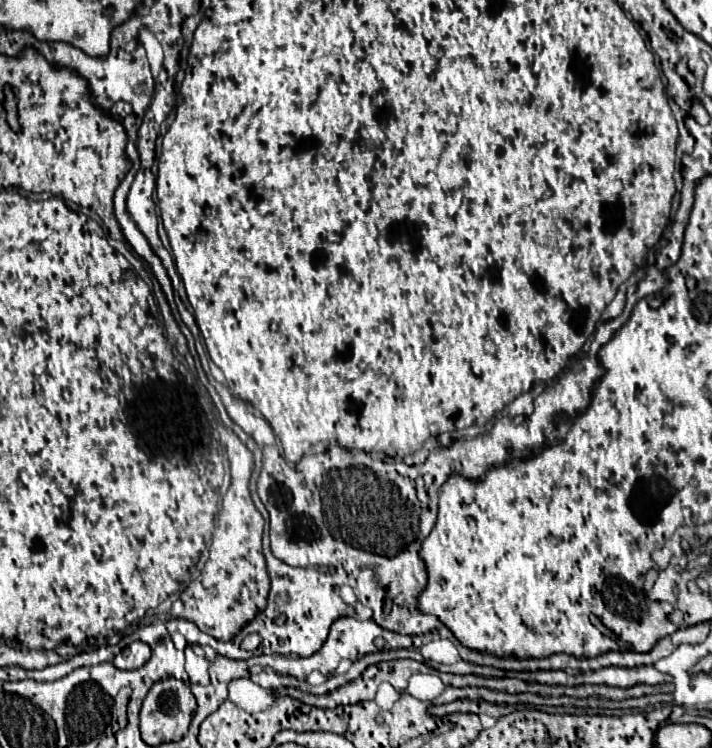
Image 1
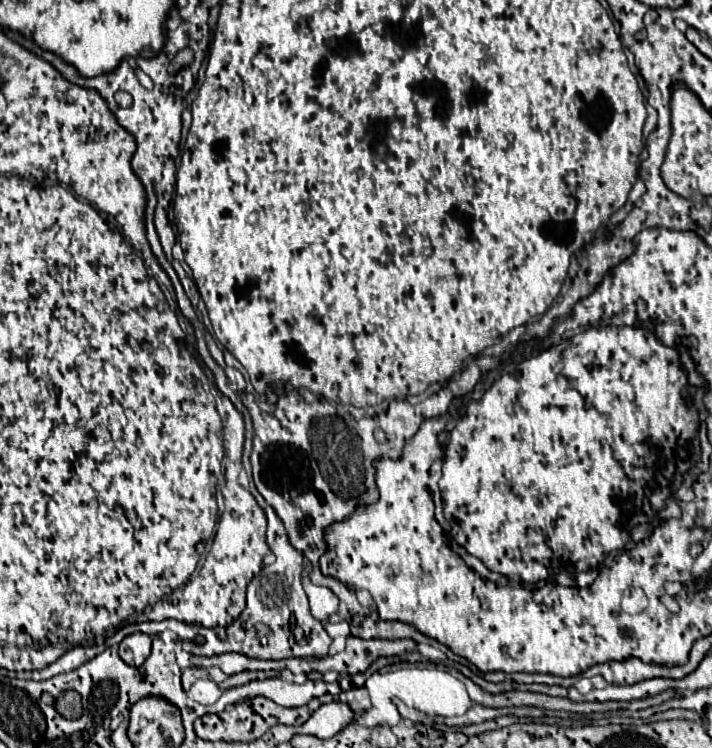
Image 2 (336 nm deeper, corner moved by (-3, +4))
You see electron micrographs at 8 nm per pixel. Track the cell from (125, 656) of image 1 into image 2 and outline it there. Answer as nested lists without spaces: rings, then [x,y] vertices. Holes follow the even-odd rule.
[[[134,633],[122,639],[120,643],[120,659],[132,667],[140,667],[150,655],[152,639],[144,633]]]

